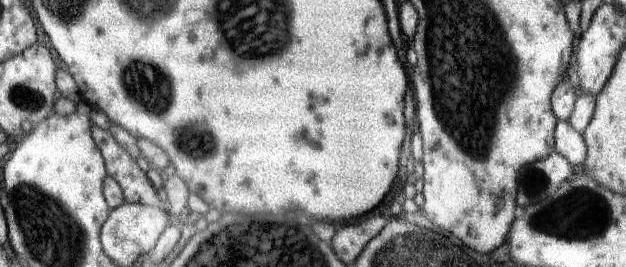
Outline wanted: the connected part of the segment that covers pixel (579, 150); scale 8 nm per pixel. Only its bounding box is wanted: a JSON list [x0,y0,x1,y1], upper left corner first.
[554,120,586,168]

